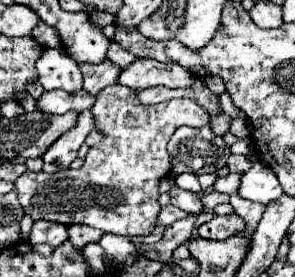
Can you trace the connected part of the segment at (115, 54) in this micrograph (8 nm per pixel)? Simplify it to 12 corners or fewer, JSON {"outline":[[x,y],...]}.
{"outline":[[111,43],[107,57],[121,69],[137,57],[119,43]]}

